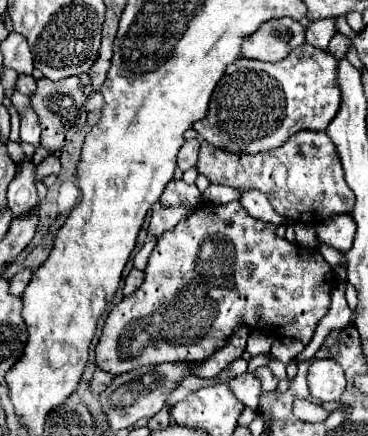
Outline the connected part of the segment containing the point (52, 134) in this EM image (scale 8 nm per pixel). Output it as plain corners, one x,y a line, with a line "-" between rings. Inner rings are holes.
39,80
37,82
37,90
31,96
31,106
33,110
39,114
39,122
41,122
41,146
57,152
61,146
65,146
73,134
85,124
87,120
87,110
85,110
85,92
81,88
79,80
59,80
59,82
51,82
51,80

